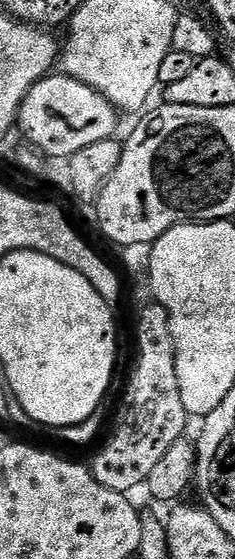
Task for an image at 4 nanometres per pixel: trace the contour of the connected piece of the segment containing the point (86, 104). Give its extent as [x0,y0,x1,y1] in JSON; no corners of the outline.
[16,72,120,160]

